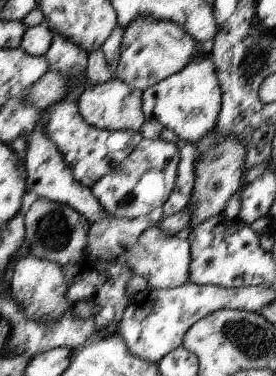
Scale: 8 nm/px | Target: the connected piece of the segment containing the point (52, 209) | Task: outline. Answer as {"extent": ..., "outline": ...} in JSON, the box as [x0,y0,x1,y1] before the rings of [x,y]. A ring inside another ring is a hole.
{"extent":[24,197,89,269],"outline":[[[39,197],[25,212],[24,225],[25,242],[33,256],[55,262],[62,269],[69,264],[81,263],[88,240],[89,222],[74,208]]]}

